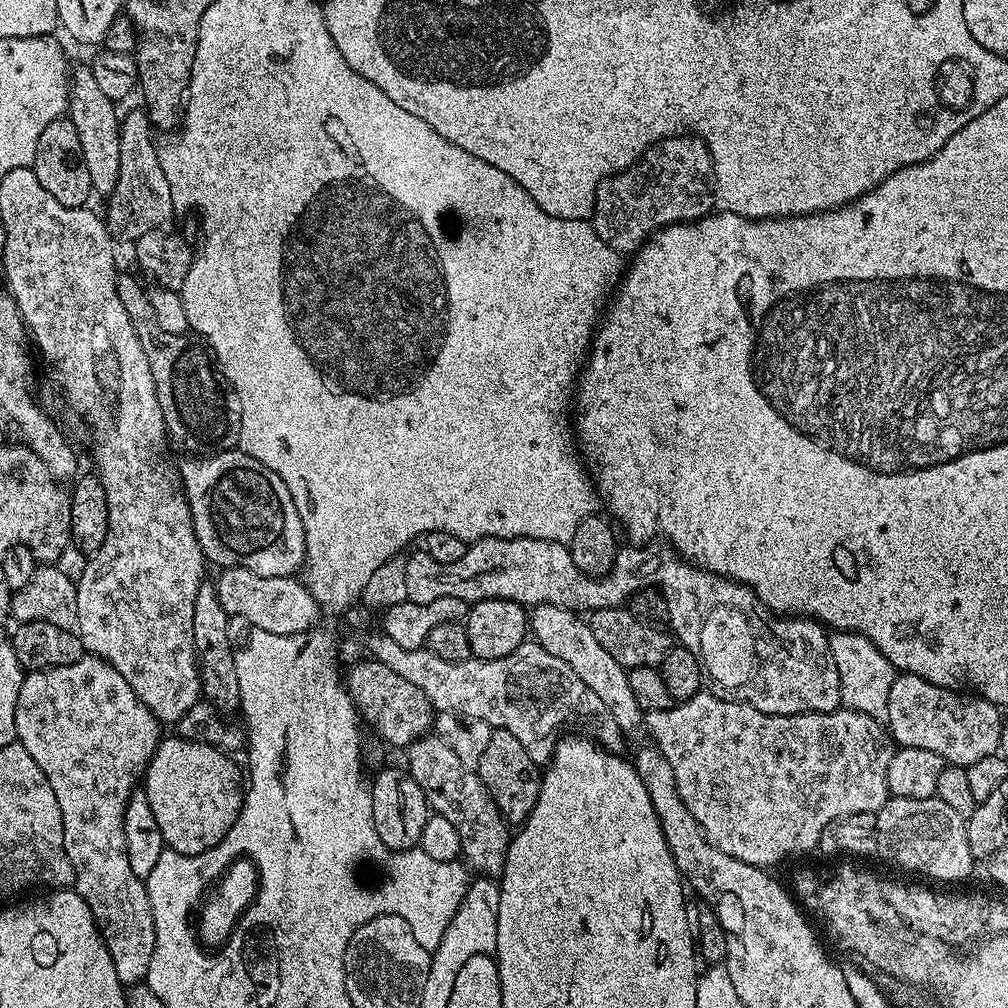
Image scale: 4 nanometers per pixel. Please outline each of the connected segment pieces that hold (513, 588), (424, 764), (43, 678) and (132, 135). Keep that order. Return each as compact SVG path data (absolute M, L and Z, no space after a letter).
M519 536L518 538L486 538L485 540L474 540L469 543L466 554L462 554L462 558L458 558L458 562L446 562L445 564L442 562L434 562L434 558L430 558L430 554L416 550L413 551L414 554L412 557L409 555L404 561L404 565L406 566L407 600L415 604L425 604L426 602L434 602L434 598L462 598L471 606L480 600L502 598L503 600L513 600L525 606L553 604L554 606L568 608L574 613L591 614L603 608L619 608L625 602L631 601L632 596L638 590L642 590L643 588L656 588L666 598L668 620L670 621L670 625L672 624L673 629L671 628L671 631L674 633L675 639L699 657L699 661L703 665L703 675L706 677L707 683L712 683L713 686L711 685L711 687L715 689L719 695L723 696L725 700L736 700L740 704L749 704L758 710L762 710L766 714L774 714L775 716L793 716L794 714L802 714L803 712L834 712L837 708L841 707L838 670L836 669L834 658L828 649L829 633L826 631L825 625L811 618L770 618L763 602L761 602L745 584L740 584L737 580L728 580L724 576L719 576L714 572L708 572L705 568L698 568L694 564L689 564L687 560L677 555L667 543L652 542L644 547L628 547L632 548L621 547L619 551L617 551L616 557L614 558L614 566L604 577L588 576L578 566L574 566L574 558L568 553L568 545L550 542L542 538L522 538Z
M425 734L409 744L406 755L406 770L423 790L429 809L435 815L449 819L457 831L463 863L481 877L499 877L504 871L512 832L475 768L465 766L448 743L435 734Z
M86 654L78 662L70 662L66 666L54 666L53 668L37 668L29 671L24 677L22 686L18 690L18 706L14 708L14 722L16 723L16 740L24 747L26 754L42 766L42 774L50 782L50 787L54 790L54 798L58 798L58 810L62 810L62 830L64 831L64 849L70 858L70 862L76 871L76 883L74 891L90 906L92 916L96 920L96 925L100 931L100 937L106 942L106 950L110 950L110 958L114 962L114 970L118 974L121 984L131 986L141 983L147 977L150 970L150 958L154 958L154 914L150 914L150 898L148 897L148 886L145 881L130 870L130 858L126 854L126 838L124 837L124 815L128 800L138 784L138 777L148 767L152 756L156 753L156 748L162 739L162 725L156 716L144 705L130 690L130 682L114 670L114 666L107 664L100 656Z
M143 110L137 112L123 113L120 122L120 157L118 158L118 182L114 182L114 190L111 196L107 197L108 216L106 223L109 232L117 241L140 240L143 236L151 234L155 228L160 228L172 216L174 205L170 194L170 184L166 182L166 174L162 174L160 156L157 145L152 145L154 129L148 123L148 113Z

